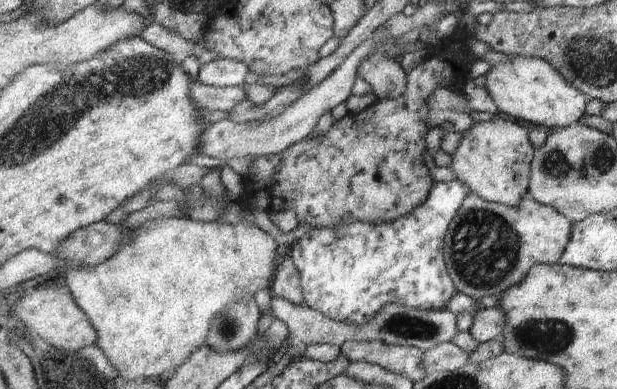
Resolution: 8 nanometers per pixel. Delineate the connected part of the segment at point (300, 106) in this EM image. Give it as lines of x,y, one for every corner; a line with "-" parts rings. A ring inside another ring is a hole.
378,30
349,56
333,75
330,75
306,95
301,96
290,108
278,116
251,123
237,123
225,116
216,117
214,121
210,120
210,124
203,130
203,136
199,136
199,152
222,161
230,160
230,158
242,158
248,154
250,156
275,155
304,139
308,139
324,113
334,110
336,106
344,104
350,98
350,94
353,94
361,60
369,57
384,39
387,39
387,33

